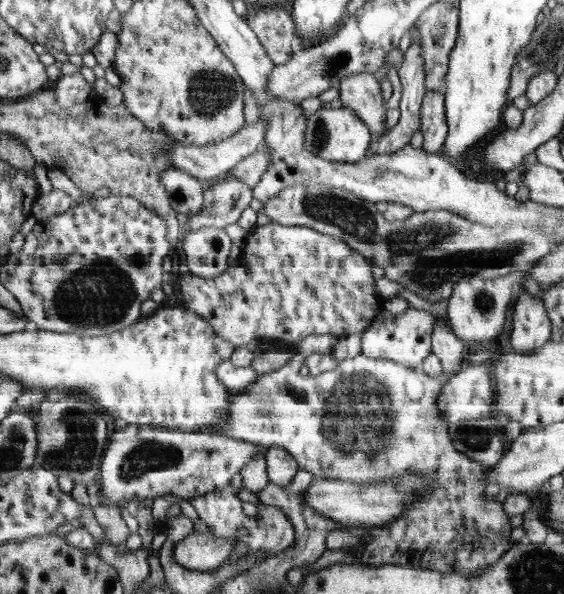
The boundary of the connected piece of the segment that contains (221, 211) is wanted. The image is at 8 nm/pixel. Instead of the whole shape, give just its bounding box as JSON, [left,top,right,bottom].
[183,175,255,235]

